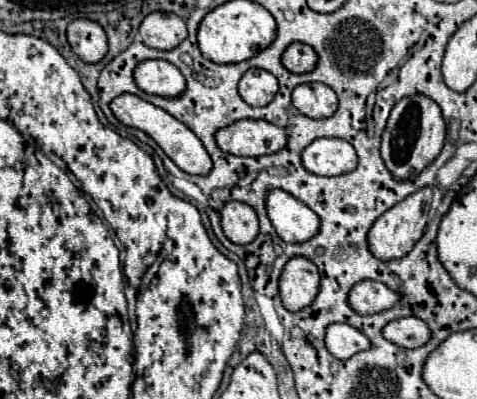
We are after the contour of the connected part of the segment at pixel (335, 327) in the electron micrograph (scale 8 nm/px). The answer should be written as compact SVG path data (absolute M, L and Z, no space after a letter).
M330 324L326 328L326 348L340 360L348 360L354 354L368 350L370 340L350 324Z

